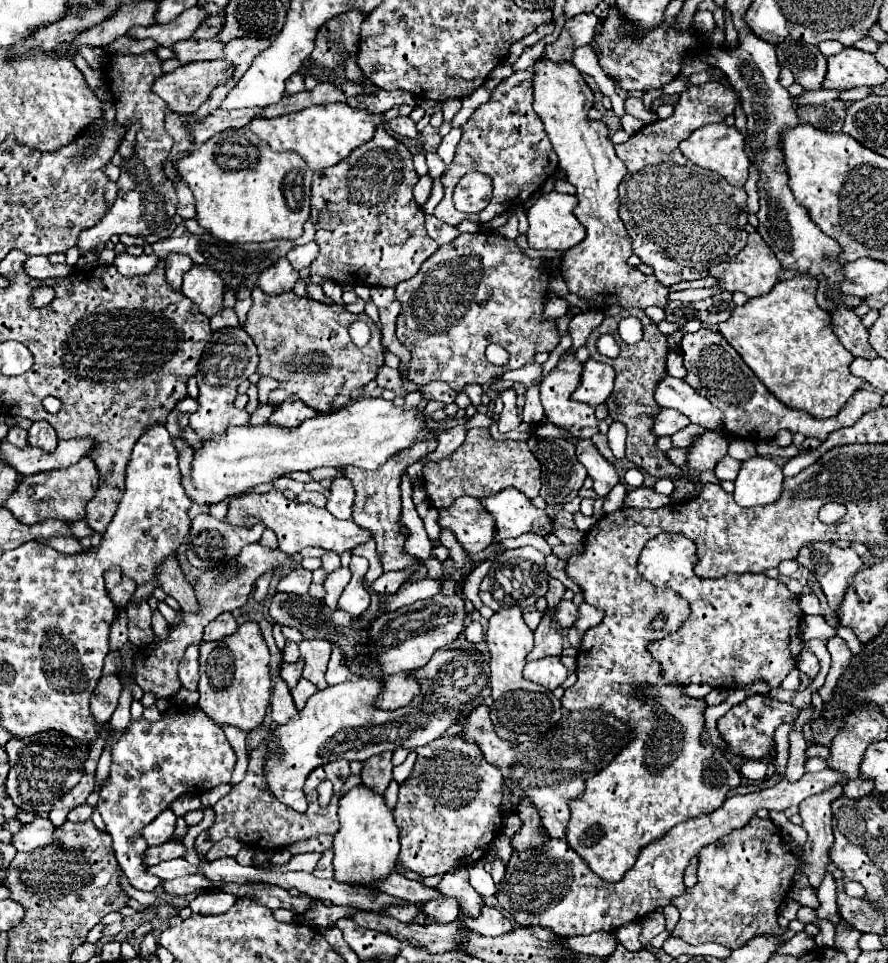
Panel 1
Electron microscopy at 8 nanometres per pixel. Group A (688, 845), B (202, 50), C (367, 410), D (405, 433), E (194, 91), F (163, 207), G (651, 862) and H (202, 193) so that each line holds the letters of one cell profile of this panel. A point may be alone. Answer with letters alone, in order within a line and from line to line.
A G
B
C D
E
F
H

